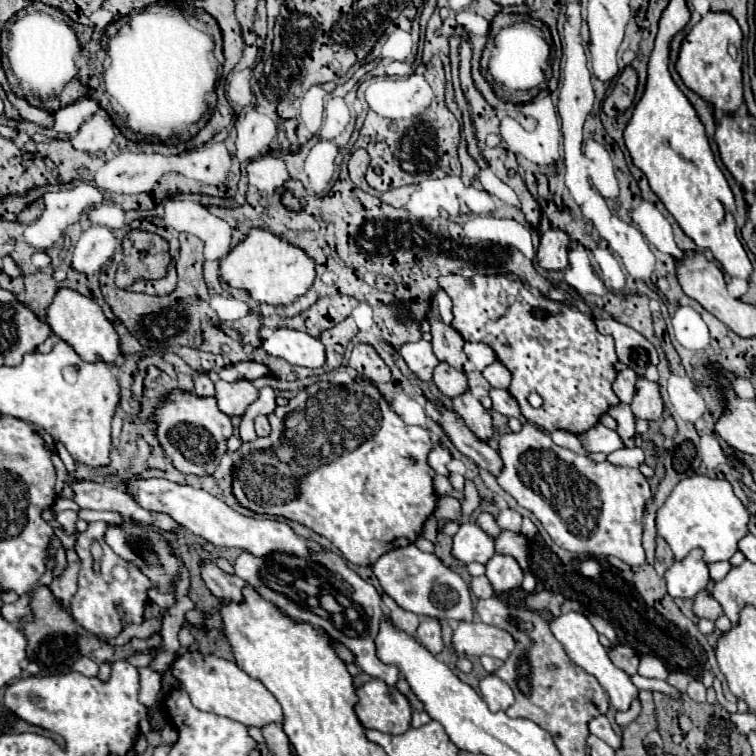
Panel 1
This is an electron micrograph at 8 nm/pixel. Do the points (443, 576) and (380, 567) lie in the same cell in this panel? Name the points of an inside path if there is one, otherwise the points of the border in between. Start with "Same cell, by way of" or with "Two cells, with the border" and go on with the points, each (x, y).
Same cell, by way of (414, 581), (397, 564)

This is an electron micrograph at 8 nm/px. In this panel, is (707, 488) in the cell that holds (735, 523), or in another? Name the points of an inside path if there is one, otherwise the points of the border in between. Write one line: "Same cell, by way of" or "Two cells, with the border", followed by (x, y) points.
Same cell, by way of (719, 507)

